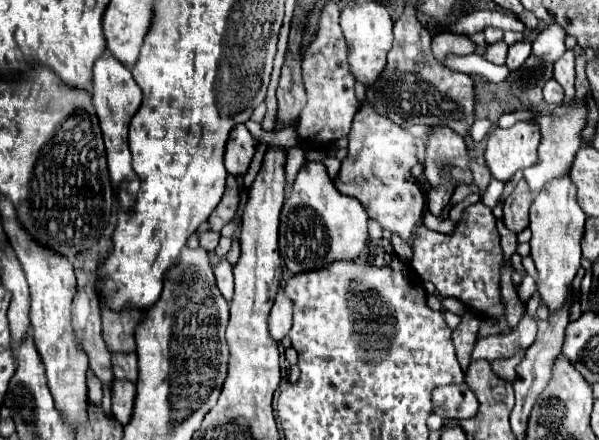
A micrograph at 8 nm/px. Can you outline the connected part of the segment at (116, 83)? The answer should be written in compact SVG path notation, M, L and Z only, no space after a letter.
M104 54L96 60L94 64L94 90L92 90L92 102L100 120L100 130L104 136L104 144L106 144L106 156L108 156L108 170L110 170L110 178L114 184L114 190L118 188L118 184L122 180L130 180L128 190L130 194L134 194L140 188L138 178L132 172L132 156L130 156L130 148L128 148L128 126L132 116L136 114L136 110L140 108L142 102L142 90L140 86L134 82L130 68L126 68L120 60L116 60L112 54Z

